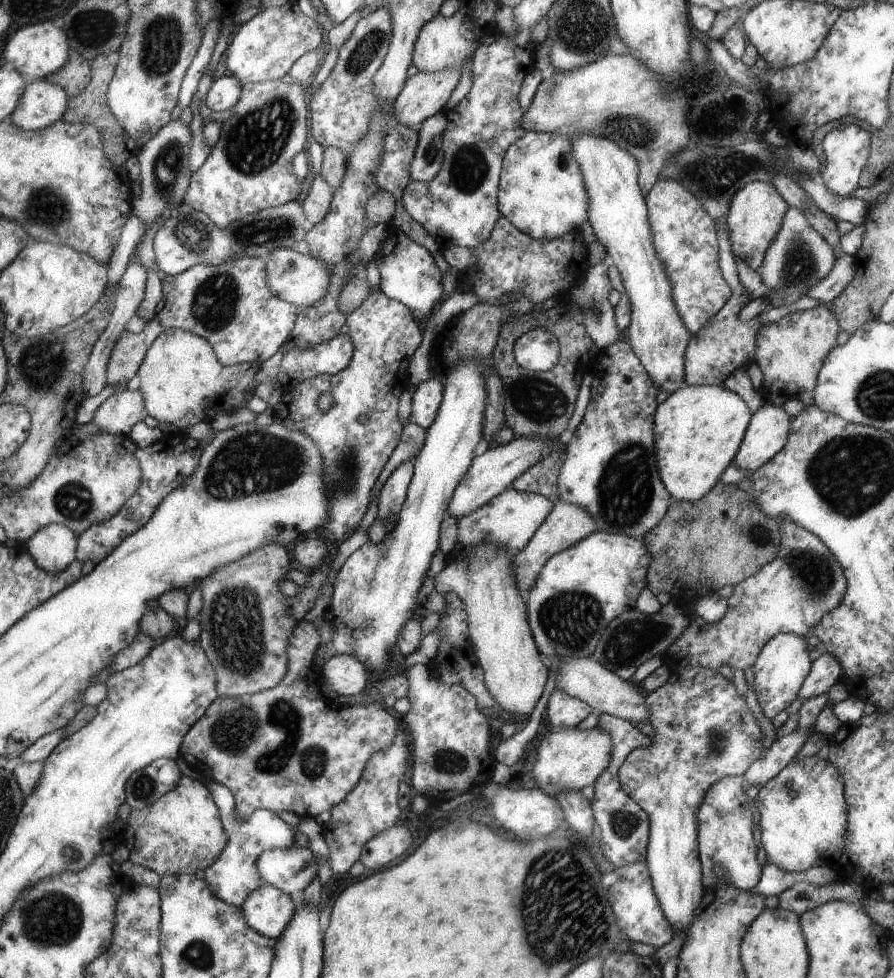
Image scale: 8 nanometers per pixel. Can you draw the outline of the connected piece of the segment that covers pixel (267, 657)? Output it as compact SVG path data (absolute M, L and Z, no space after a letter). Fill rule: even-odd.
M268 542L254 552L234 560L226 566L220 566L214 573L198 583L202 592L202 609L198 615L200 622L199 643L205 650L210 662L218 674L217 690L219 697L240 697L246 694L261 693L278 686L285 678L288 669L289 639L296 626L296 620L288 614L288 600L280 592L278 582L282 582L290 572L290 556L286 546Z

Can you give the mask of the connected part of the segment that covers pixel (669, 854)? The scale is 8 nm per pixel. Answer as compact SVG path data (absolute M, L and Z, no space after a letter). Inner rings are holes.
M690 666L674 670L664 686L645 697L646 706L650 710L649 723L654 728L655 736L650 746L634 750L626 756L618 772L618 781L624 793L648 814L650 835L645 862L648 864L650 879L661 900L662 910L670 920L673 935L682 934L686 937L690 924L700 910L706 890L698 847L698 808L716 782L726 776L743 776L749 770L762 752L765 735L748 710L744 696L738 696L733 680L727 680L710 668Z

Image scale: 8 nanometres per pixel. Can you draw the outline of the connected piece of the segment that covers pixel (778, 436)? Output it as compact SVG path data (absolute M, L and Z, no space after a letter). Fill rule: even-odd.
M766 403L754 412L741 449L734 458L738 470L759 470L784 446L790 435L792 417L780 405Z

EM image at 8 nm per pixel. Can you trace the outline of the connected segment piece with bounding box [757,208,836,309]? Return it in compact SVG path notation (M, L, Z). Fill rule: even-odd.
M790 208L782 222L782 230L765 256L764 264L757 270L762 282L768 286L768 294L764 298L767 309L798 302L814 284L828 276L830 270L834 269L835 261L832 246L806 220L803 212Z

